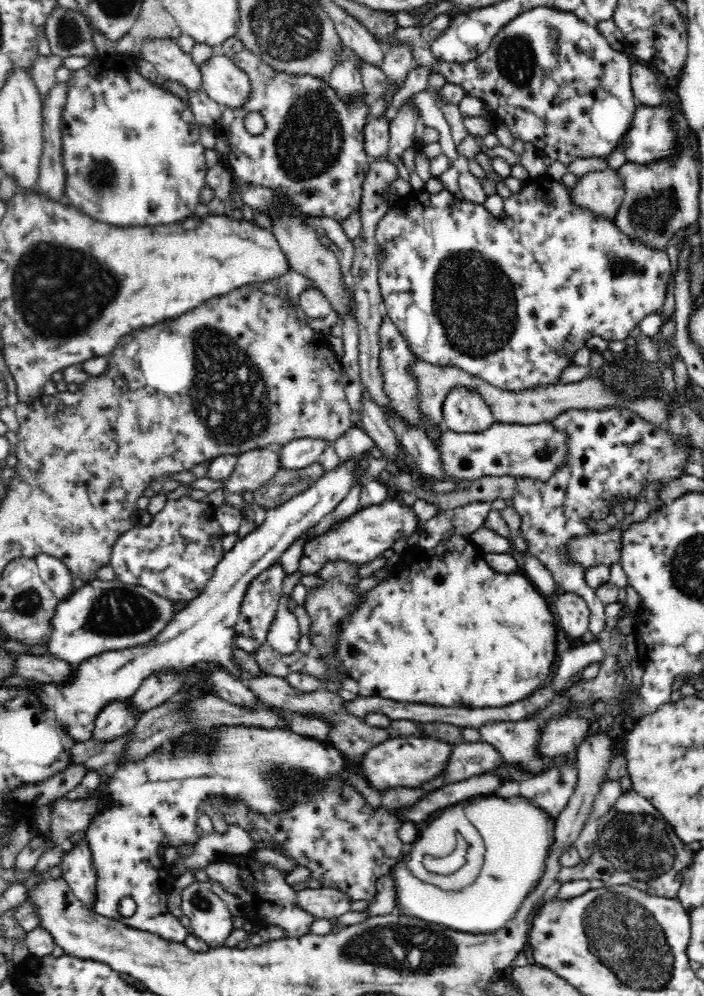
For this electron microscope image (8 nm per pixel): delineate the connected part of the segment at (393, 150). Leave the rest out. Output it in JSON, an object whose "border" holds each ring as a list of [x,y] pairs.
{"border":[[[408,101],[408,106],[398,110],[396,117],[389,121],[389,151],[387,156],[392,162],[398,162],[406,148],[415,144],[415,134],[418,131],[418,110]]]}

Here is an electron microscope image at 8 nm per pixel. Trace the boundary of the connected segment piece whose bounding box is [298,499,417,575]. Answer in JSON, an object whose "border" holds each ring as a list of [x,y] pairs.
{"border":[[[386,500],[364,509],[359,508],[356,513],[344,521],[331,526],[322,536],[309,540],[304,546],[298,571],[302,575],[317,575],[324,565],[336,561],[344,561],[358,566],[368,564],[368,562],[382,557],[385,551],[393,549],[393,545],[401,538],[409,541],[409,537],[415,531],[417,531],[417,519],[413,508],[402,505],[400,500]]]}

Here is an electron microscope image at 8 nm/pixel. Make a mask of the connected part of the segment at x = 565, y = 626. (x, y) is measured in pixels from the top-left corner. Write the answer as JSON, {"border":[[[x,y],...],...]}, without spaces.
{"border":[[[562,592],[556,602],[556,614],[560,618],[560,629],[572,637],[580,637],[589,630],[590,609],[586,601],[576,594]]]}

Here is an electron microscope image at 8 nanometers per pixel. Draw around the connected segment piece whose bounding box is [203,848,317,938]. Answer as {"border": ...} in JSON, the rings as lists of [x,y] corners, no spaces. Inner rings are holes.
{"border":[[[254,848],[244,854],[221,853],[203,869],[210,878],[221,883],[225,892],[242,900],[246,917],[257,921],[259,926],[272,924],[284,928],[287,937],[292,938],[307,935],[312,922],[317,918],[298,904],[297,891],[286,882],[288,872],[282,874],[282,870],[272,868],[270,864],[260,864],[253,851]]]}

